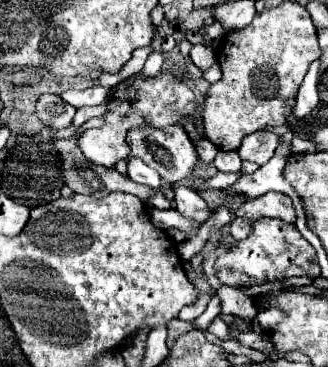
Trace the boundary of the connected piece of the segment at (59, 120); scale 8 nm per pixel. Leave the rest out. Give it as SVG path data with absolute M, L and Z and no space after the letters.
M42 94L36 102L36 116L40 118L42 124L50 128L68 128L72 124L76 108L66 104L60 96L56 94Z

